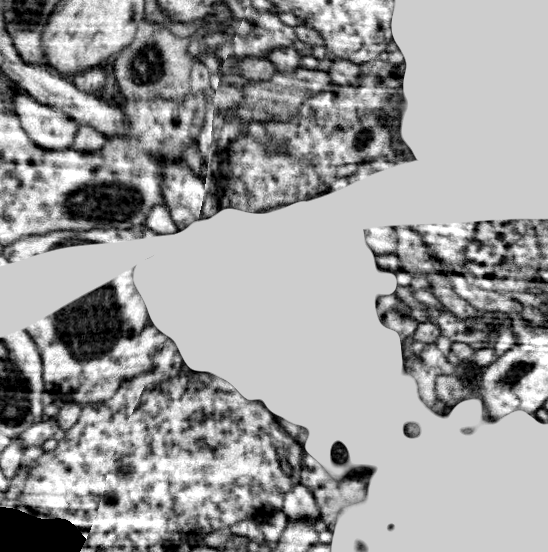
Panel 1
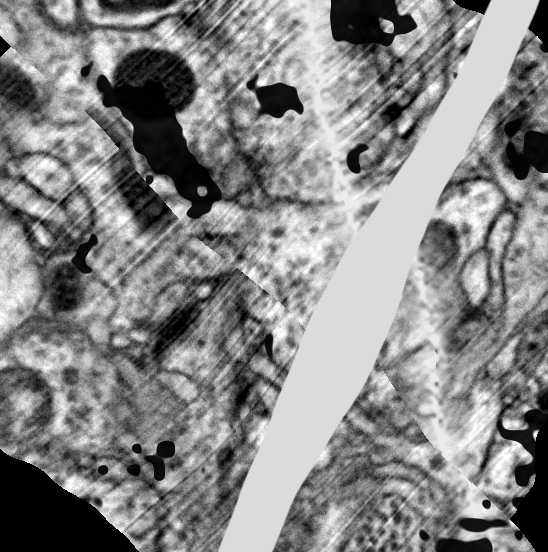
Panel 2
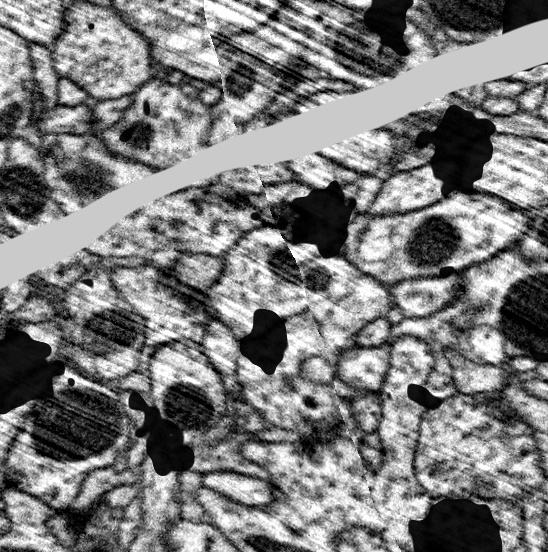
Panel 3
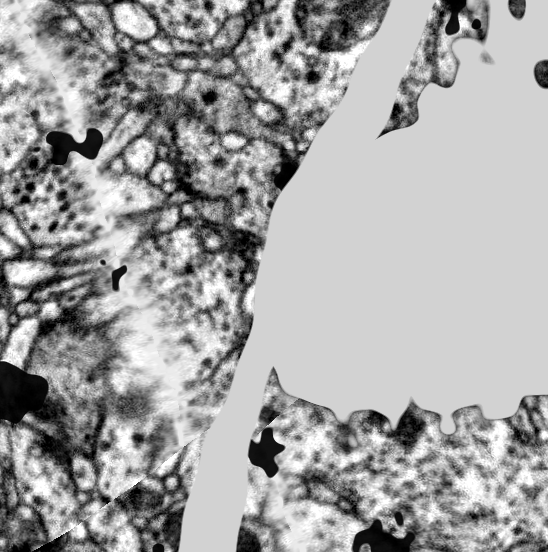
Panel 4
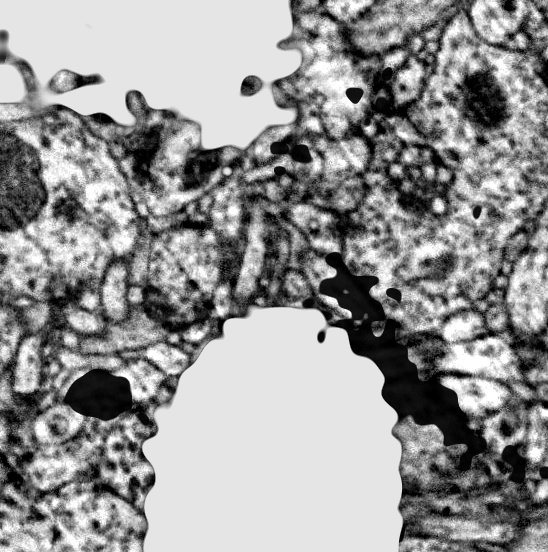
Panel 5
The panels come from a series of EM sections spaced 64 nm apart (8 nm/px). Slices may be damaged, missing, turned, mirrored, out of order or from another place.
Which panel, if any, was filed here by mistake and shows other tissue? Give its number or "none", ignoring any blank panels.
3

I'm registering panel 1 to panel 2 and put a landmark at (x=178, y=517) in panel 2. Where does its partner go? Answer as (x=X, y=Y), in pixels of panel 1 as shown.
(x=388, y=64)

